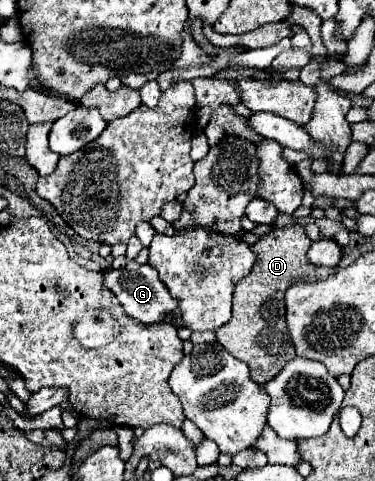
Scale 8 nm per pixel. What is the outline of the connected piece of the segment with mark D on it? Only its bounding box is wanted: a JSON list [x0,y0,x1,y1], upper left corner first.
[216,226,334,384]

